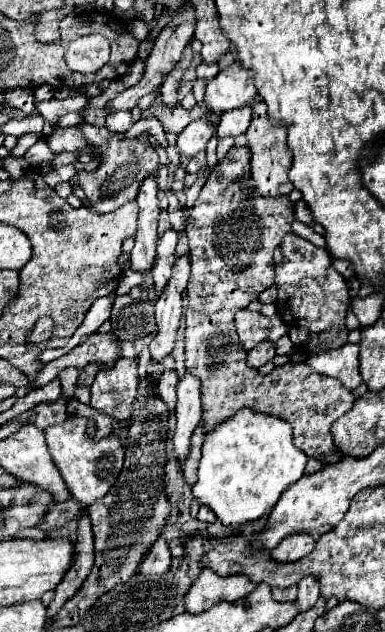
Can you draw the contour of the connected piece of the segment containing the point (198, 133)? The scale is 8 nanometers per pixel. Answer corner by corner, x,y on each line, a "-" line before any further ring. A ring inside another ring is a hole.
197,119
197,121
191,121
177,137
177,143
175,143
175,149
179,151
179,155
185,155
185,157
195,157
199,151
205,149
207,141
211,139
213,135
213,127
207,119

